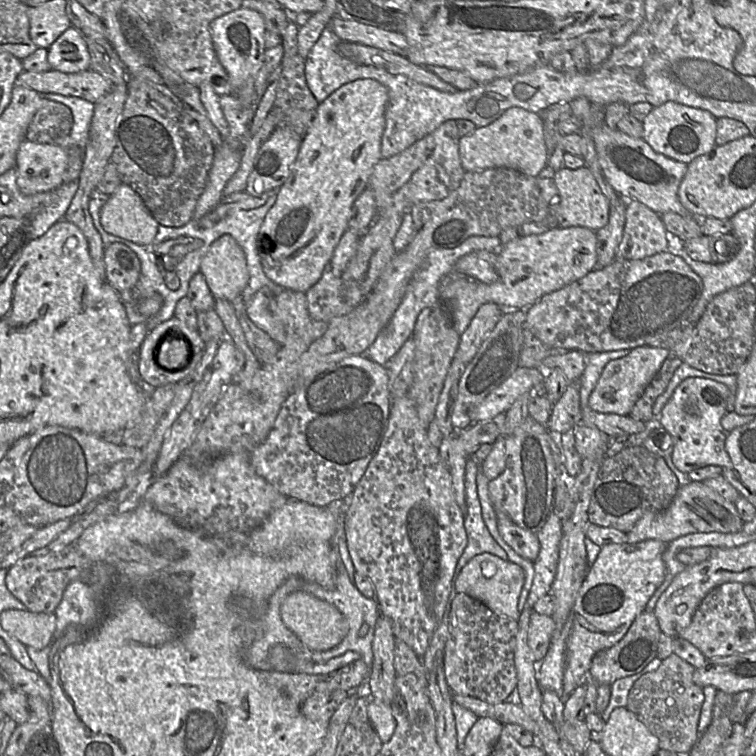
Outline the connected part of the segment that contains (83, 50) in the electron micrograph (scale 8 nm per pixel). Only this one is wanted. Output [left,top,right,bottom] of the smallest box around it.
[48,26,90,73]

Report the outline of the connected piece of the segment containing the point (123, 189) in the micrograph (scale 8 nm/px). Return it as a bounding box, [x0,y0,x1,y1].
[100,183,160,245]

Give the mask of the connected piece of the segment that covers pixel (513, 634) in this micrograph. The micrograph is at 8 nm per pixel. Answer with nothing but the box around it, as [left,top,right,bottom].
[443,593,517,704]

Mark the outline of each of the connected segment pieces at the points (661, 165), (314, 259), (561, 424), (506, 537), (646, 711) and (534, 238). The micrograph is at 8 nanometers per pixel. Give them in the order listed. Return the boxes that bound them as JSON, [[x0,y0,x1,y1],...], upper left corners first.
[[591,122,692,215],[258,79,387,293],[547,382,581,436],[496,512,540,562],[626,653,705,755],[445,227,596,335]]

